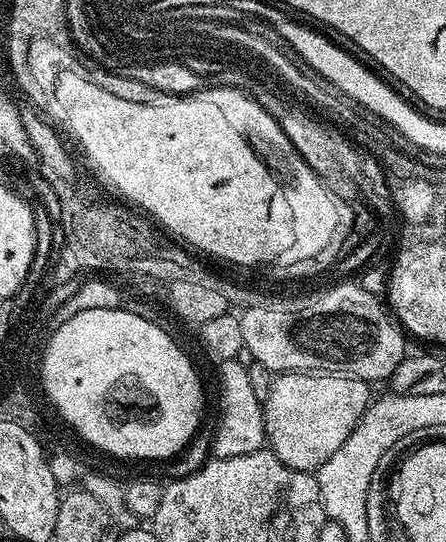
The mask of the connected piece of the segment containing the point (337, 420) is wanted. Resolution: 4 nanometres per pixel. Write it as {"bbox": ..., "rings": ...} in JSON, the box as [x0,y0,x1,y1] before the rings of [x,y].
{"bbox":[262,372,373,472],"rings":[[[283,372],[272,381],[269,396],[262,399],[263,419],[265,420],[265,432],[267,433],[266,445],[271,453],[277,456],[277,460],[281,460],[289,468],[294,470],[306,470],[308,472],[318,471],[321,464],[325,464],[325,460],[329,460],[329,456],[333,456],[333,452],[337,452],[337,448],[341,448],[341,444],[345,444],[345,440],[349,440],[349,432],[353,432],[353,428],[357,428],[357,424],[361,420],[361,416],[367,411],[368,406],[373,401],[372,387],[364,382],[362,378],[353,378],[349,374],[329,374],[326,372]]]}

